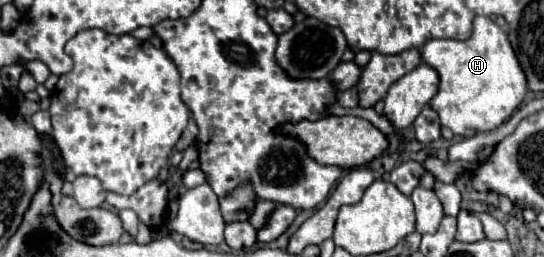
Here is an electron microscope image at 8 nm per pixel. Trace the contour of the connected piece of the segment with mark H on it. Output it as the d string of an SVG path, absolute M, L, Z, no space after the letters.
M486 16L474 18L474 34L466 42L462 42L462 40L430 40L420 48L420 56L422 56L422 62L428 64L430 68L434 68L440 76L440 90L432 98L430 106L438 112L440 124L450 128L458 136L466 136L466 130L486 132L486 130L498 128L502 122L506 122L514 114L514 110L520 106L520 102L526 96L526 90L528 90L526 76L516 60L516 54L508 42L508 36L498 24L494 24Z

